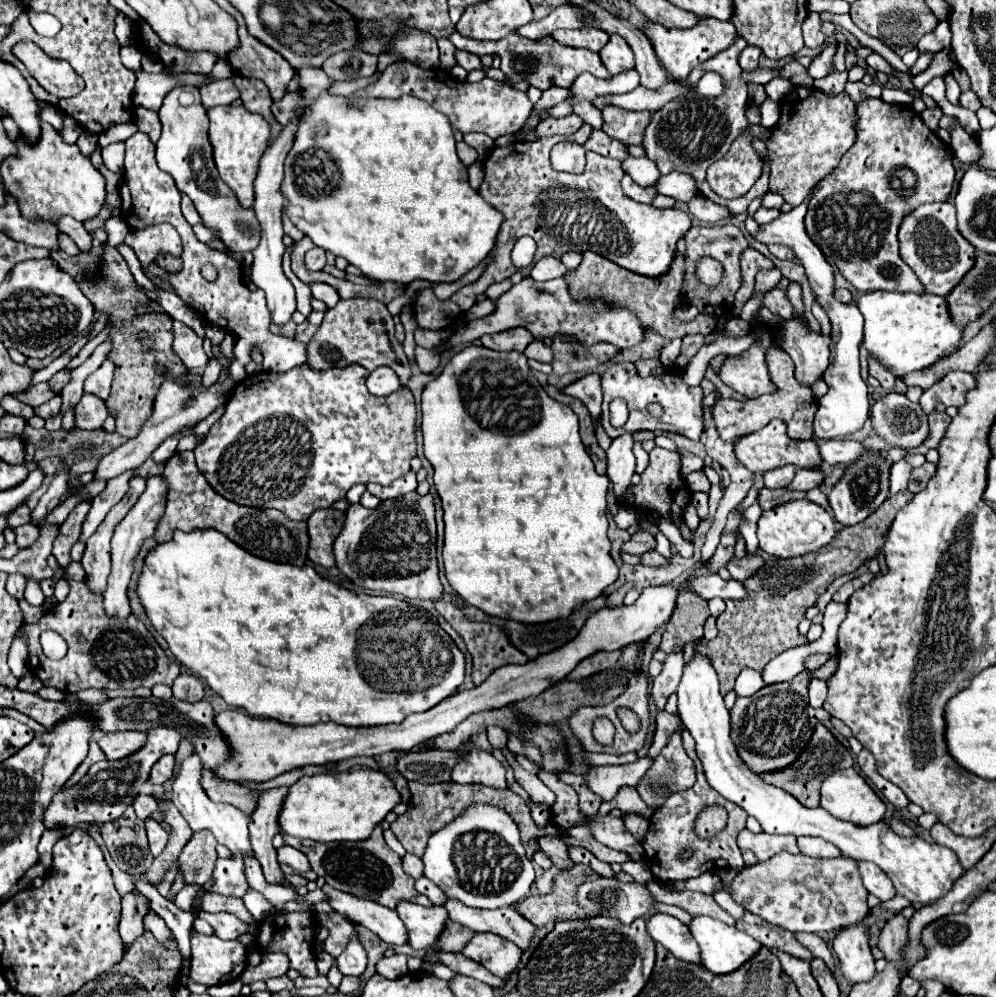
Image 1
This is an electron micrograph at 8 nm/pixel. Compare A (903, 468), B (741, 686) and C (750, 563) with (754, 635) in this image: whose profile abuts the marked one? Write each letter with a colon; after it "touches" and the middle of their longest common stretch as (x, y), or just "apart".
A: touches (897, 493)
B: touches (742, 670)
C: touches (757, 569)

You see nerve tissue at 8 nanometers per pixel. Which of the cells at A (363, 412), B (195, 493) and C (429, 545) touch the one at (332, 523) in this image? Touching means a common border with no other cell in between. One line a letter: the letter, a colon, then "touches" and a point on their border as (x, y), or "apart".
A: touches (316, 510)
B: touches (308, 541)
C: touches (335, 539)

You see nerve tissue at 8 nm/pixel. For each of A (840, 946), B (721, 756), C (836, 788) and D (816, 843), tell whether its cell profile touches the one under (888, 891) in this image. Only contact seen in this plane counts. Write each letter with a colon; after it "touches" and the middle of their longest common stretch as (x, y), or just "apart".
A: apart
B: touches (882, 871)
C: apart
D: apart

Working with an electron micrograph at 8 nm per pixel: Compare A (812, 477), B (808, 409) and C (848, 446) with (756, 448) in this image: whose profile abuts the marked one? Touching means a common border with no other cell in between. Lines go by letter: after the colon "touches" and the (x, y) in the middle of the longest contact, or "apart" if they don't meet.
A: touches (808, 467)
B: touches (786, 430)
C: touches (820, 454)

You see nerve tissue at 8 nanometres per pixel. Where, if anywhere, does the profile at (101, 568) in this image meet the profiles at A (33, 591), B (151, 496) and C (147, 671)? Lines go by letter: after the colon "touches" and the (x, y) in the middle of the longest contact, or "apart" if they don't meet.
A: apart
B: touches (113, 533)
C: touches (90, 590)

